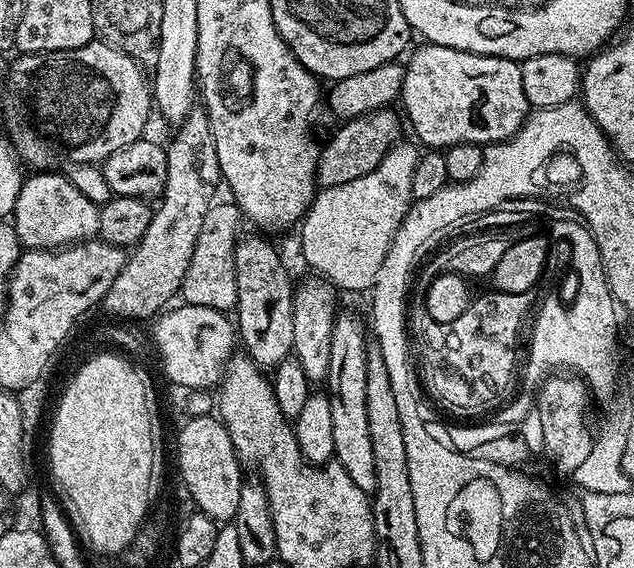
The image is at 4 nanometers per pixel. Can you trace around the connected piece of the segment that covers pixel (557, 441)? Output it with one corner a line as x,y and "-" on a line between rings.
555,373
547,377
538,386
535,395
538,417
543,417
545,437
547,437
548,451
544,456
553,461
555,468
565,475
571,475
586,460
594,443
594,434
587,425
587,407
591,405
591,395
584,380
580,378
565,379
562,374

